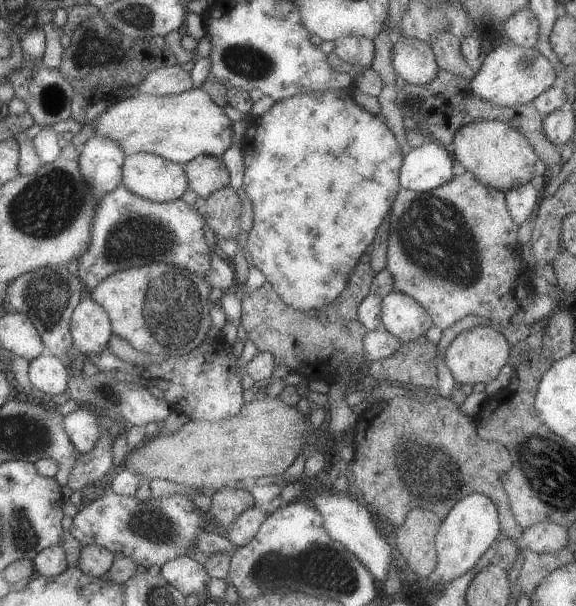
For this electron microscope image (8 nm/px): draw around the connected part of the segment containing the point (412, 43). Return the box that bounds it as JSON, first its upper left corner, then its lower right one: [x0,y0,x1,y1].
[391,37,439,84]

